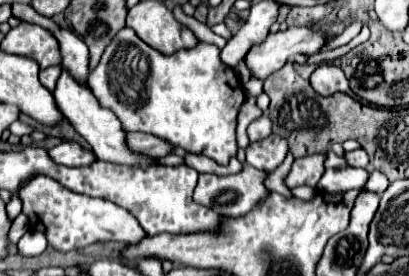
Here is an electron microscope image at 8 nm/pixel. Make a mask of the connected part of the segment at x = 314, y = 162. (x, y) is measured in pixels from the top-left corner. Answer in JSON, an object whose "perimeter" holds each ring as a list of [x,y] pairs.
{"perimeter":[[[312,154],[306,158],[298,158],[292,164],[292,170],[286,178],[286,186],[288,188],[296,188],[296,186],[310,186],[316,188],[318,180],[324,174],[324,156],[322,154]]]}

